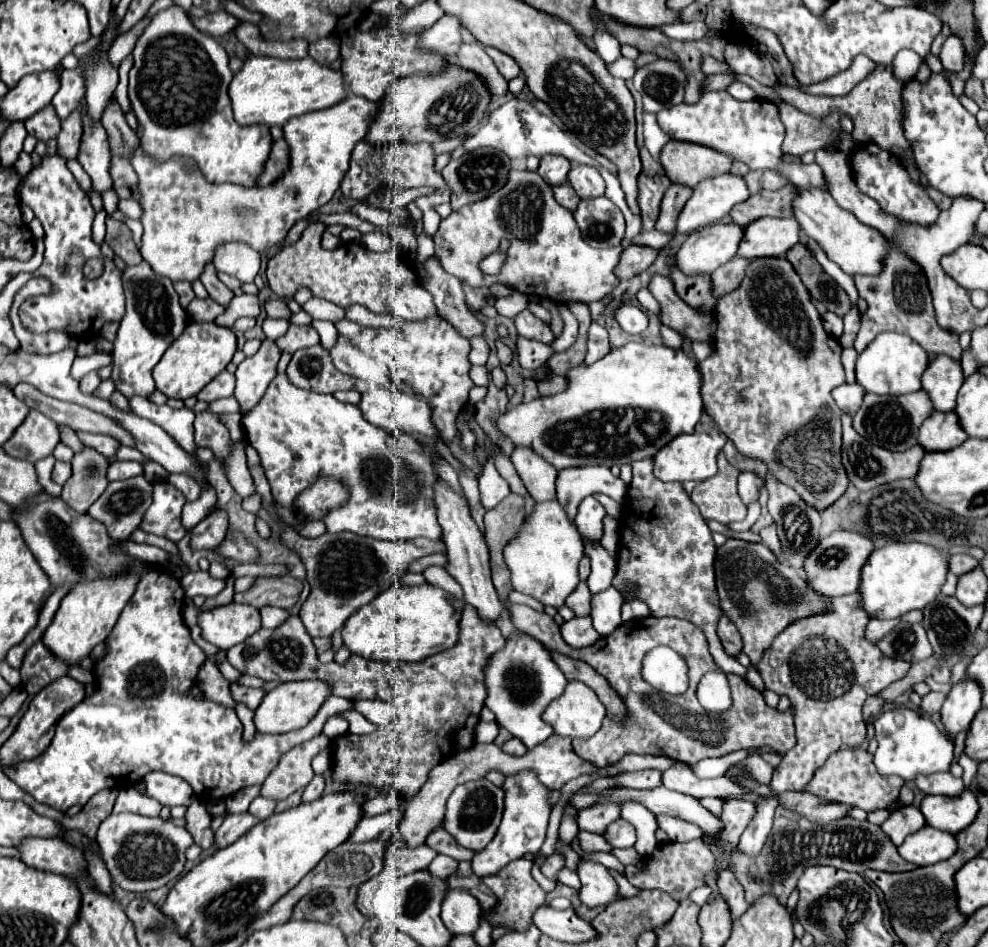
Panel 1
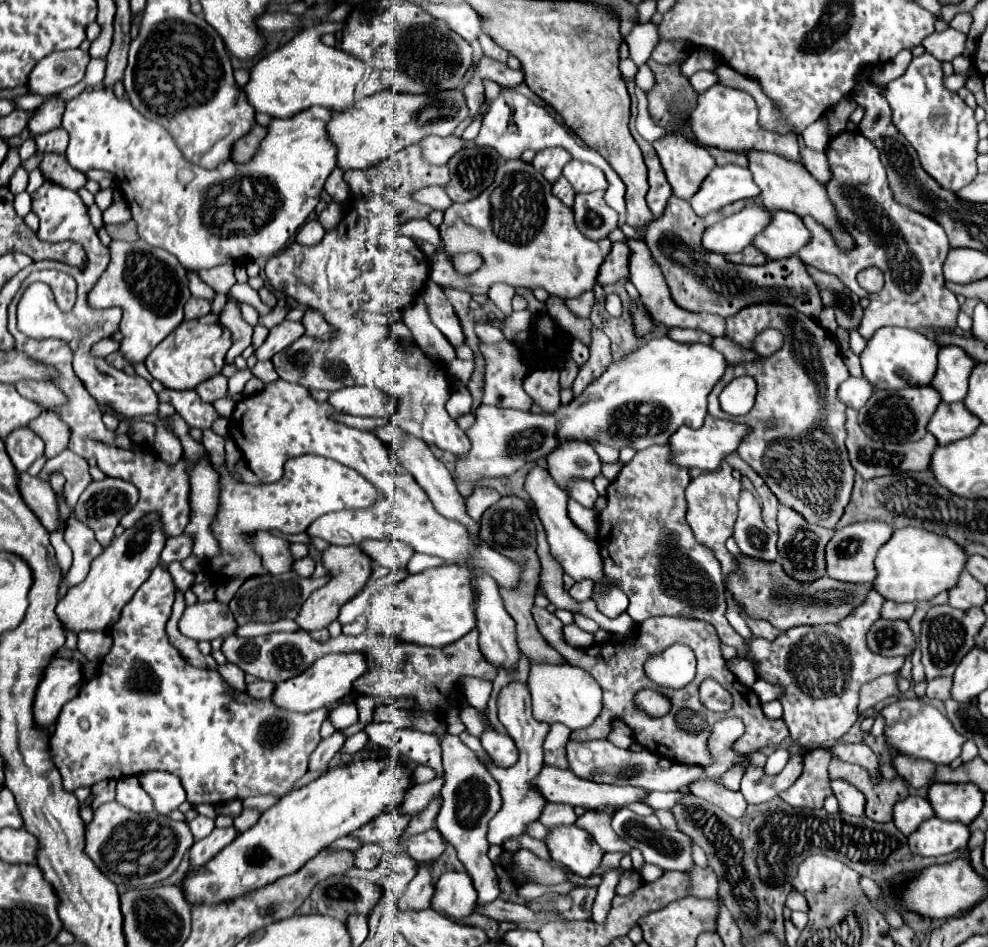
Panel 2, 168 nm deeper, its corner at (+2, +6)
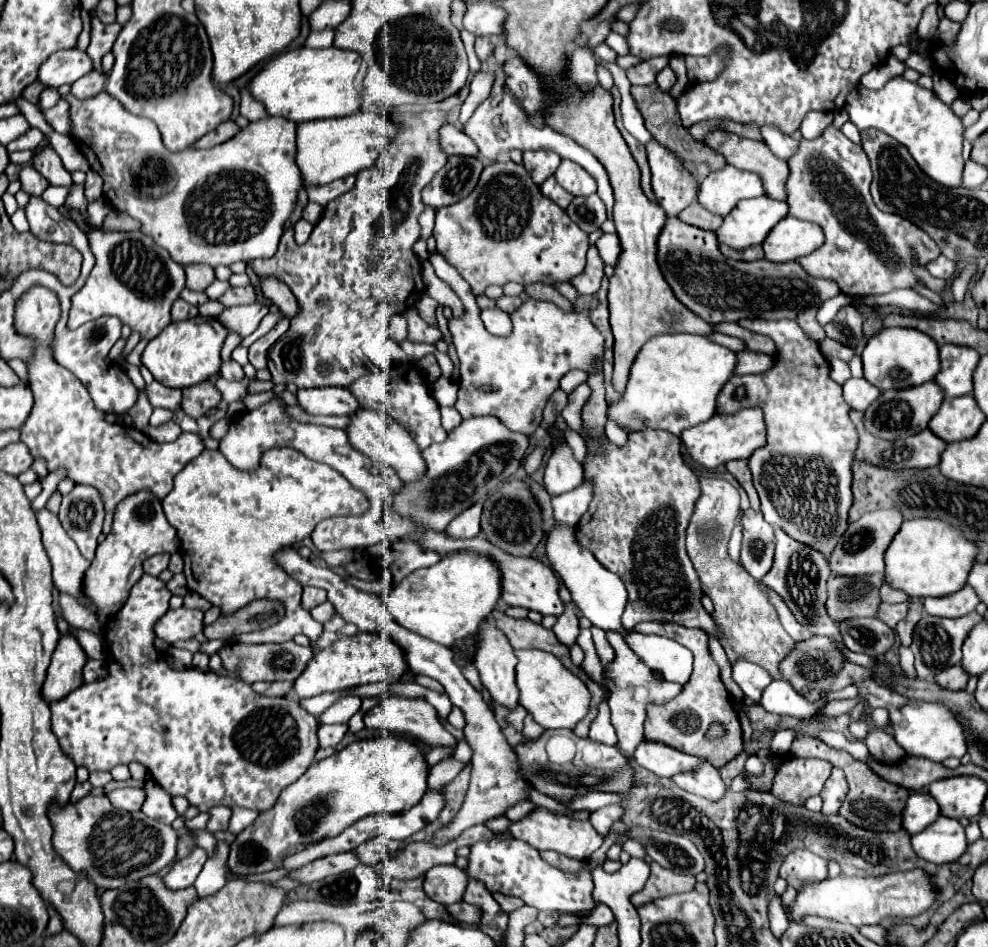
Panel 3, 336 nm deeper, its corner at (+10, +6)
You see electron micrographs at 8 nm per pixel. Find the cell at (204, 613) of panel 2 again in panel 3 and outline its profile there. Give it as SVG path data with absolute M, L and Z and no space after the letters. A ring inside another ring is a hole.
M168 609L154 625L154 633L158 639L166 643L176 643L180 639L192 639L202 631L204 613L194 609Z

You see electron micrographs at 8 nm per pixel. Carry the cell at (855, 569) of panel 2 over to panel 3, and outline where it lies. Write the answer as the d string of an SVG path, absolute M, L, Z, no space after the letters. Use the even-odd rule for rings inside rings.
M878 509L870 511L852 525L848 525L846 533L840 537L836 549L832 551L828 563L830 569L838 575L868 575L868 573L882 573L884 571L884 553L892 543L896 531L902 525L902 513L898 509Z

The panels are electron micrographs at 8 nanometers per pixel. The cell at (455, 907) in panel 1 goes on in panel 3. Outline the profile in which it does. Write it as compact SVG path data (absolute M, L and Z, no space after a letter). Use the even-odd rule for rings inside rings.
M436 865L424 875L424 893L440 905L462 901L466 885L468 877L456 865Z

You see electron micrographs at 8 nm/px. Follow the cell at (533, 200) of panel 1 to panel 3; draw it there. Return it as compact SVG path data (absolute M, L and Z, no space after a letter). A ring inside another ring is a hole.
M512 161L492 163L484 167L476 189L464 201L438 209L432 235L436 239L436 251L452 267L458 269L458 273L470 283L474 295L484 293L484 289L490 285L504 285L508 281L516 281L520 285L554 285L556 281L570 281L572 277L580 275L586 265L588 235L572 225L572 219L566 215L564 209L560 209L556 203L540 193L540 187L530 179L524 165Z

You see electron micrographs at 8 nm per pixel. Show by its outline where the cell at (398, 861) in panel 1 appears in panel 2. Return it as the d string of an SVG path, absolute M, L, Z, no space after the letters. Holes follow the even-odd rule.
M374 843L362 845L358 851L354 851L356 867L360 867L360 869L374 869L380 863L380 857L384 855L384 851L386 849L382 845L374 845Z

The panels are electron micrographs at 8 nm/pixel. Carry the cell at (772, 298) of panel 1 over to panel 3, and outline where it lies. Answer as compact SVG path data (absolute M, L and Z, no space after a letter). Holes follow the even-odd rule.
M744 319L738 323L750 331L772 337L778 353L770 371L760 375L736 375L728 385L724 385L718 397L718 413L736 413L740 407L744 409L750 405L756 405L764 411L768 441L748 459L754 477L754 489L758 491L762 503L760 509L764 521L780 527L794 541L820 551L828 559L848 527L848 511L852 507L852 461L858 447L858 431L850 421L852 407L844 401L842 387L830 379L828 361L820 353L818 345L814 341L808 341L808 337L804 337L804 331L794 321ZM740 385L746 389L744 399L736 399L736 387Z

